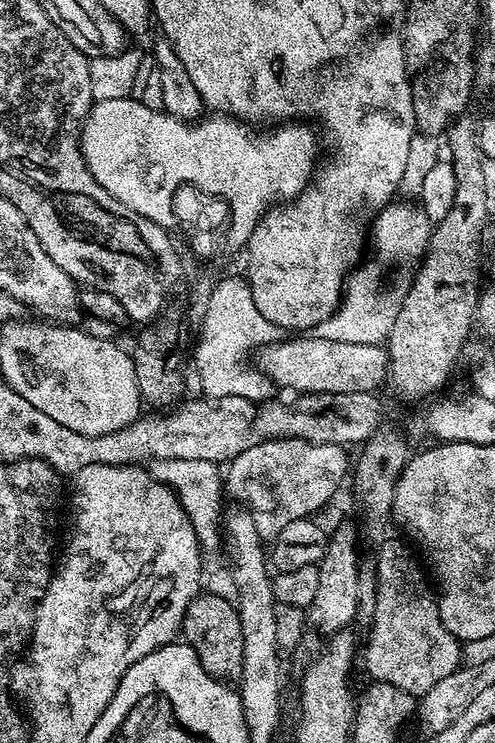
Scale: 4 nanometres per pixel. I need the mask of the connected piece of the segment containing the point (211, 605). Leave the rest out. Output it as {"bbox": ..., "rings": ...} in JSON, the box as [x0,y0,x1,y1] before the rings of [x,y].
{"bbox":[182,591,243,682],"rings":[[[201,591],[199,596],[193,598],[184,615],[182,640],[191,646],[198,654],[198,662],[215,680],[225,682],[239,681],[243,672],[242,648],[242,622],[236,612],[236,605],[226,598],[216,597],[208,591]]]}

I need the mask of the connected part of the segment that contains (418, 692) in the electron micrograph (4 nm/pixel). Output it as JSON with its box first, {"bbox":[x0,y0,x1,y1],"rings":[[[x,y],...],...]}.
{"bbox":[362,540,462,698],"rings":[[[388,540],[380,548],[380,557],[376,560],[376,565],[374,565],[374,571],[376,573],[376,614],[374,616],[374,622],[372,623],[370,631],[367,633],[368,636],[368,649],[363,649],[362,652],[362,664],[368,667],[368,672],[372,675],[371,679],[373,681],[381,680],[386,682],[390,686],[398,686],[398,690],[406,690],[407,692],[412,693],[413,696],[420,698],[425,692],[430,690],[432,686],[437,685],[442,678],[445,678],[446,675],[455,671],[457,668],[461,667],[462,664],[462,644],[461,641],[456,639],[456,636],[450,632],[450,630],[444,628],[444,623],[440,617],[440,605],[434,599],[434,592],[428,589],[428,580],[424,577],[425,569],[422,567],[421,561],[415,560],[412,557],[412,552],[403,544],[400,540]]]}

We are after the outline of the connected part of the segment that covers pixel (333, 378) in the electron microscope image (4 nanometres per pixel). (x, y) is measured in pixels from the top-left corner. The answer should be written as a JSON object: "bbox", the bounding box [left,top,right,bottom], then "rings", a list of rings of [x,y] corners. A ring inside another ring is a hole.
{"bbox":[262,334,389,394],"rings":[[[300,334],[297,340],[281,339],[263,349],[262,371],[277,389],[289,388],[292,394],[321,392],[322,394],[346,394],[347,392],[376,392],[379,384],[389,379],[388,349],[379,344],[362,342],[330,342],[315,334]]]}

